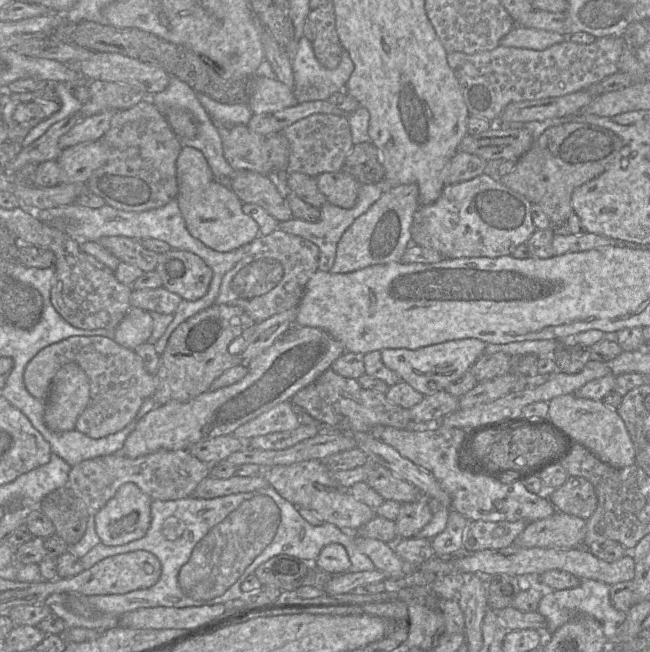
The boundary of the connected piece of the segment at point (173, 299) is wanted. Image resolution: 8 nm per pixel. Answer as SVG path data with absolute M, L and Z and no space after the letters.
M163 287L135 290L130 295L131 307L138 307L147 312L174 314L182 298Z

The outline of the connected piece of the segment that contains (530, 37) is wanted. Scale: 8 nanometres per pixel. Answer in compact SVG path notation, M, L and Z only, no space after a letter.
M515 25L514 28L500 40L499 45L542 51L554 44L563 42L566 38L568 37L556 32Z

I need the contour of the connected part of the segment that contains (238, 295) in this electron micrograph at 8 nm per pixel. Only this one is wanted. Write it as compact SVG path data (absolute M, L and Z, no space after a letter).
M279 228L268 235L258 235L246 246L246 255L224 275L215 303L240 307L254 324L286 310L296 309L306 284L318 271L318 247Z

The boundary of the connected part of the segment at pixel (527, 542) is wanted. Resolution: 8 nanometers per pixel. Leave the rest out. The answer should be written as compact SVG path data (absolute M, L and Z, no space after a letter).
M556 511L552 516L529 522L514 541L523 548L572 549L582 547L586 520Z

